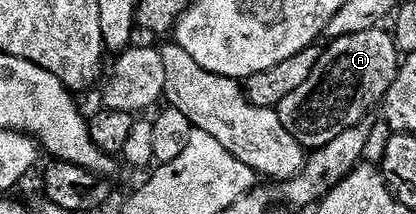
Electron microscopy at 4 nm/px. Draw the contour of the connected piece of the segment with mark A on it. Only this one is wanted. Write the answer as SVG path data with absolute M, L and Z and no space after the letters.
M379 26L330 40L322 48L322 56L312 74L278 104L276 111L280 122L284 122L284 130L300 141L303 148L324 147L332 138L344 134L344 130L363 123L366 115L385 101L392 82L398 77L400 53L393 35L384 29Z

